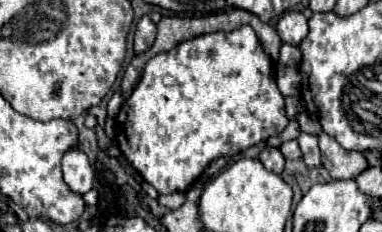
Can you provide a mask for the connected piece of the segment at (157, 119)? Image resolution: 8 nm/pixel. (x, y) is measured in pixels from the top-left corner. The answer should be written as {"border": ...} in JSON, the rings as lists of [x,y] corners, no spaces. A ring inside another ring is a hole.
{"border":[[[241,26],[233,32],[215,32],[215,34],[197,36],[193,40],[185,40],[185,42],[177,44],[175,48],[171,48],[167,52],[159,52],[153,58],[149,58],[139,84],[133,88],[131,96],[125,100],[125,104],[121,106],[121,110],[115,118],[115,132],[117,132],[117,144],[119,144],[121,152],[135,166],[135,170],[143,176],[143,180],[149,182],[159,194],[173,194],[173,192],[185,192],[201,176],[201,172],[207,168],[207,164],[211,160],[215,160],[219,156],[233,156],[241,150],[247,150],[247,148],[259,144],[261,140],[279,134],[287,124],[289,124],[289,120],[285,116],[285,100],[283,100],[281,92],[277,90],[277,84],[273,78],[273,62],[261,48],[261,42],[257,40],[257,34],[253,32],[253,28]]]}

